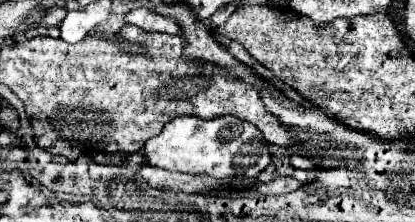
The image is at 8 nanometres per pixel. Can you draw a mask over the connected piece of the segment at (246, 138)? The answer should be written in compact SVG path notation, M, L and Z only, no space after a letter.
M178 116L170 120L158 136L144 144L148 164L186 174L218 176L258 176L270 162L268 142L254 124L238 120L236 116L218 116L200 120L196 116Z

